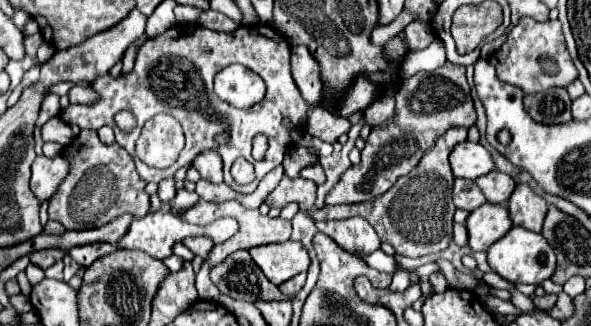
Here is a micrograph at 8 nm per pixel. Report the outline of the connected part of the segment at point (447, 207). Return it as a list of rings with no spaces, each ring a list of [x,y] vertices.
[[[453,127],[445,131],[437,141],[435,147],[419,161],[419,165],[405,177],[399,177],[395,185],[385,191],[381,197],[365,203],[351,203],[351,205],[331,205],[319,211],[311,211],[311,217],[317,221],[329,219],[349,219],[349,217],[363,217],[371,223],[377,231],[381,241],[387,241],[399,249],[399,253],[407,257],[419,257],[425,253],[439,253],[447,249],[453,239],[453,173],[449,167],[449,153],[451,149],[467,139],[467,127]]]

